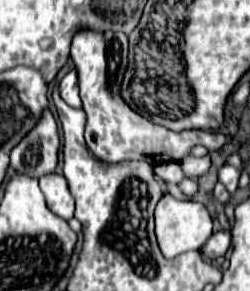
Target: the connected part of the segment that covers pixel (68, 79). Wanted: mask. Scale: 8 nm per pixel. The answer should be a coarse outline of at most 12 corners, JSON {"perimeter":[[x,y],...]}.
{"perimeter":[[76,70],[62,78],[58,90],[68,106],[82,108]]}

